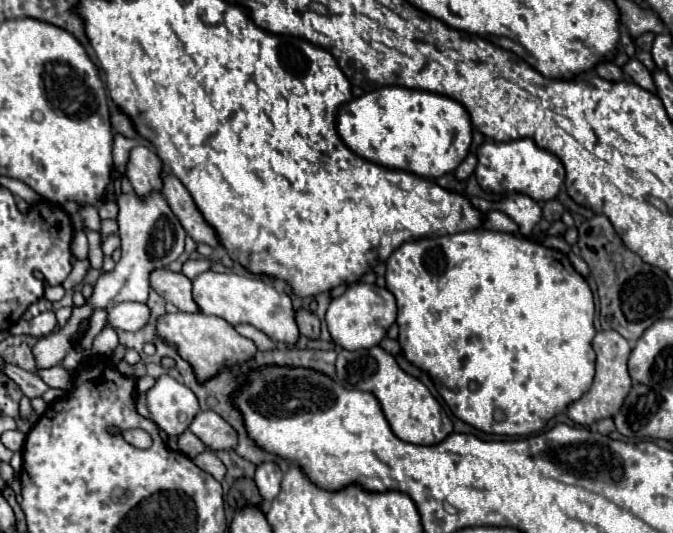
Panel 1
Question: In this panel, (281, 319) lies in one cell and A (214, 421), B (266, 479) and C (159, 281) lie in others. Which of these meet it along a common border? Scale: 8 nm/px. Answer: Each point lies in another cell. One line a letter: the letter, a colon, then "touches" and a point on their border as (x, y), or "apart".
A: apart
B: apart
C: touches (192, 296)

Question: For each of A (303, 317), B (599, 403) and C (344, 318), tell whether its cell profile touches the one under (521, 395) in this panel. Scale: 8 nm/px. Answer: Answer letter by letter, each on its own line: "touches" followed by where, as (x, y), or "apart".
A: apart
B: touches (594, 372)
C: touches (395, 302)

